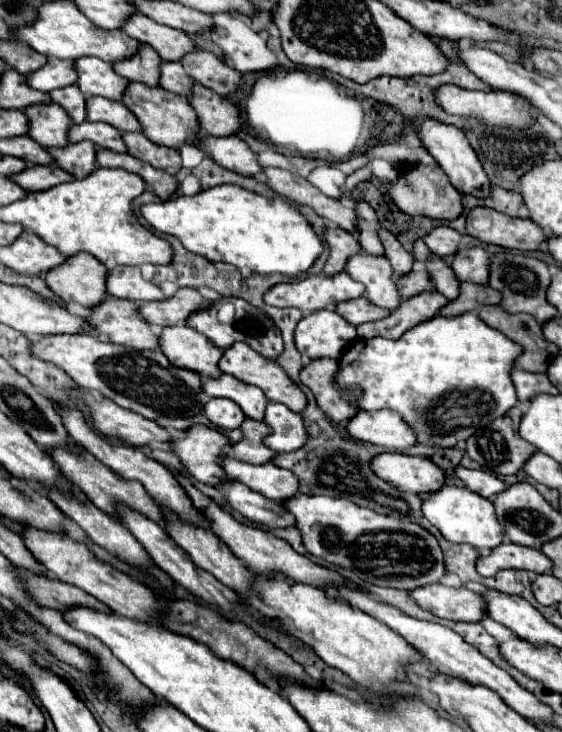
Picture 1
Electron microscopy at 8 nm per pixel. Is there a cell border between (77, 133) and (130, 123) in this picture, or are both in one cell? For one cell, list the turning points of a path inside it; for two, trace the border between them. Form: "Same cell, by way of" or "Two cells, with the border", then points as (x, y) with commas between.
Two cells, with the border (86, 119), (90, 120), (91, 122), (104, 122), (110, 124), (111, 126), (117, 128), (117, 130), (120, 130), (122, 133)

